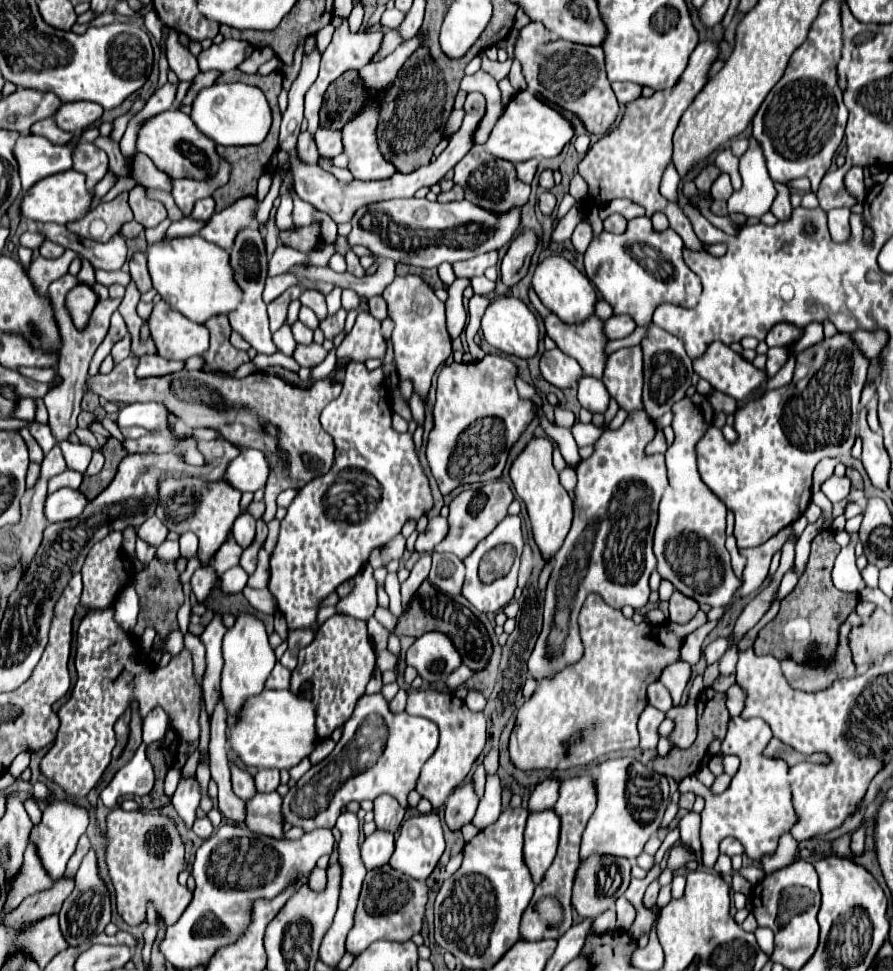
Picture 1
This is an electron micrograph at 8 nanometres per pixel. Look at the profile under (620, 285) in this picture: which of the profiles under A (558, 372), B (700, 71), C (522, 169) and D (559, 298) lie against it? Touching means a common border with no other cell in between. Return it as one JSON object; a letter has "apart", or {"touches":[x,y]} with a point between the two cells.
{"A":"apart","B":{"touches":[678,235]},"C":"apart","D":{"touches":[592,284]}}

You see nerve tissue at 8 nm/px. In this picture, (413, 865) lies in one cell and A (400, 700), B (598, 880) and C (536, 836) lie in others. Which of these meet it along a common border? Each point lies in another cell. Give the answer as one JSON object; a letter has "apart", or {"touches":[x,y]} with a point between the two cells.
{"A":"apart","B":"apart","C":"apart"}

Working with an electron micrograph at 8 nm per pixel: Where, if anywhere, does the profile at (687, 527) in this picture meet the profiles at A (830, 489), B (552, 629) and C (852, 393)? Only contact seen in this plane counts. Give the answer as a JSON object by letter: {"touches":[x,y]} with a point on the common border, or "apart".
{"A":"apart","B":{"touches":[657,512]},"C":{"touches":[699,473]}}

